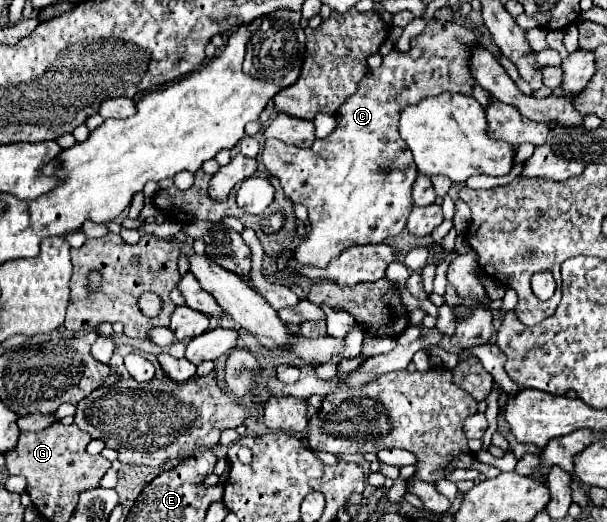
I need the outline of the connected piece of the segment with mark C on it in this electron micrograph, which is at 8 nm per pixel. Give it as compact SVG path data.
M430 21L426 29L410 41L408 53L390 51L378 69L368 71L368 75L358 83L356 95L352 95L336 111L336 129L326 139L314 139L312 147L292 147L290 143L280 143L278 139L268 139L262 151L262 163L270 175L280 179L284 195L302 203L308 209L310 231L300 239L294 261L300 267L328 267L328 263L346 251L348 247L362 243L382 243L406 227L408 215L412 211L412 183L418 175L412 153L398 133L398 117L406 105L418 103L428 95L438 95L444 91L472 95L472 85L476 83L470 75L466 57L468 43L478 41L478 31L470 31L464 25Z

